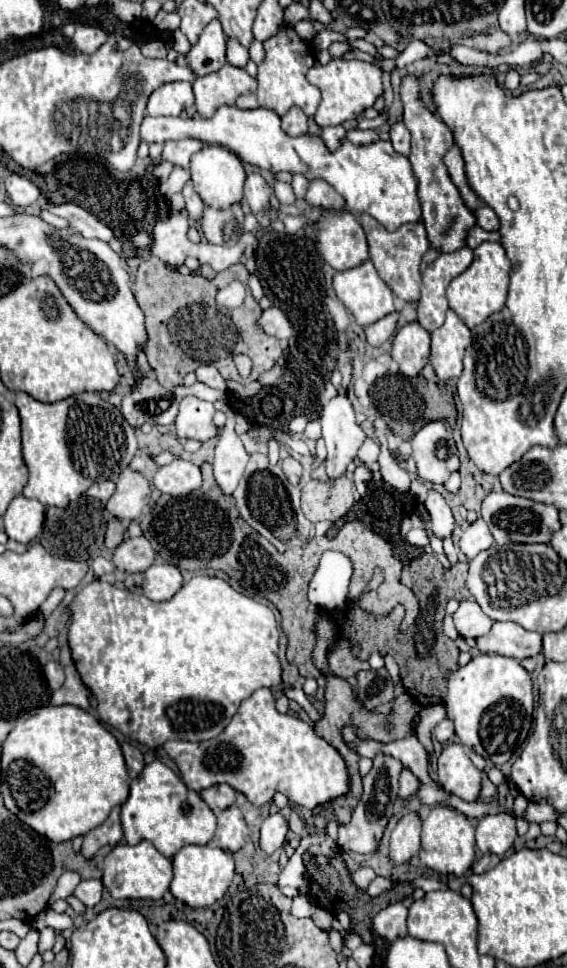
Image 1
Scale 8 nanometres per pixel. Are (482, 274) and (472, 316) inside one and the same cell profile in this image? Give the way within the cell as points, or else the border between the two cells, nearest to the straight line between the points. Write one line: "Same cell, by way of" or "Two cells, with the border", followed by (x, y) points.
Same cell, by way of (477, 298), (470, 313)

